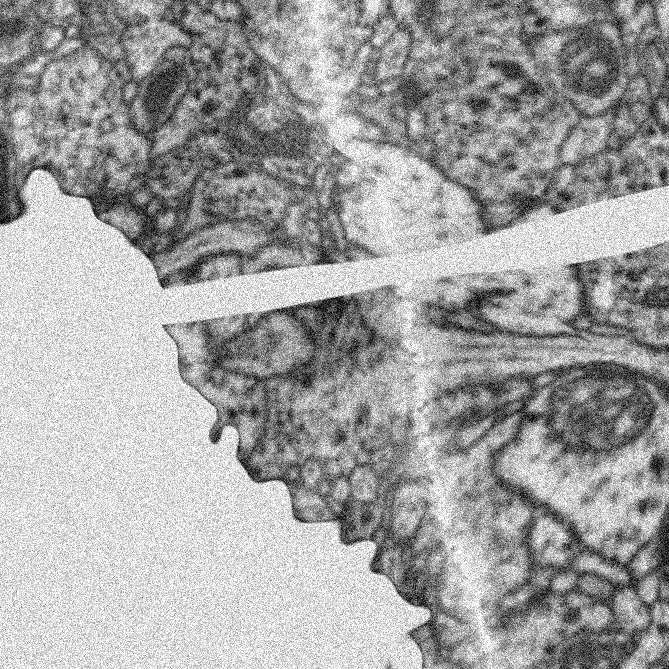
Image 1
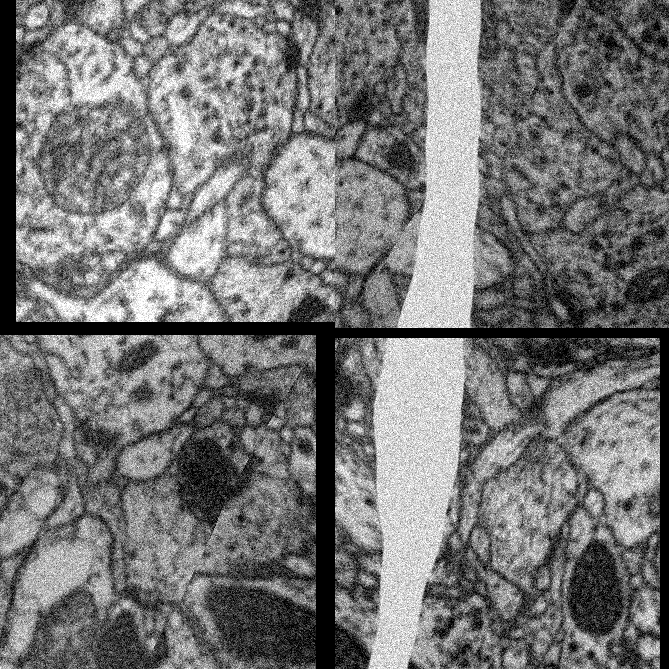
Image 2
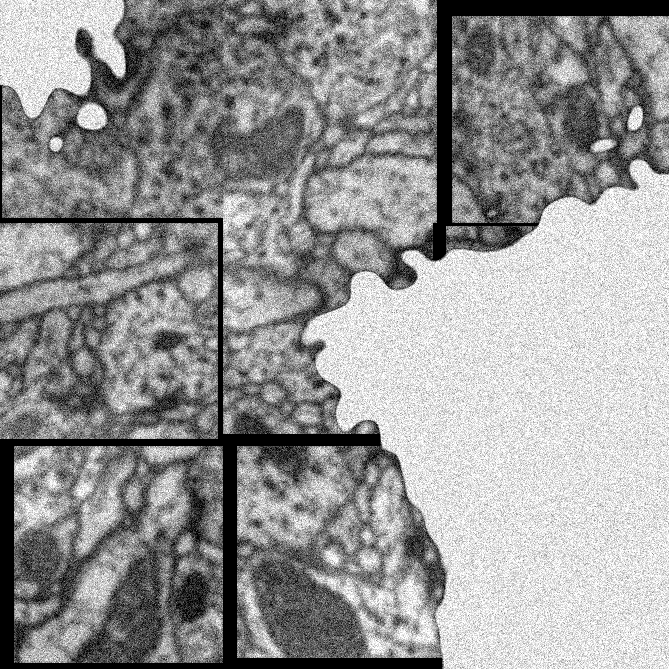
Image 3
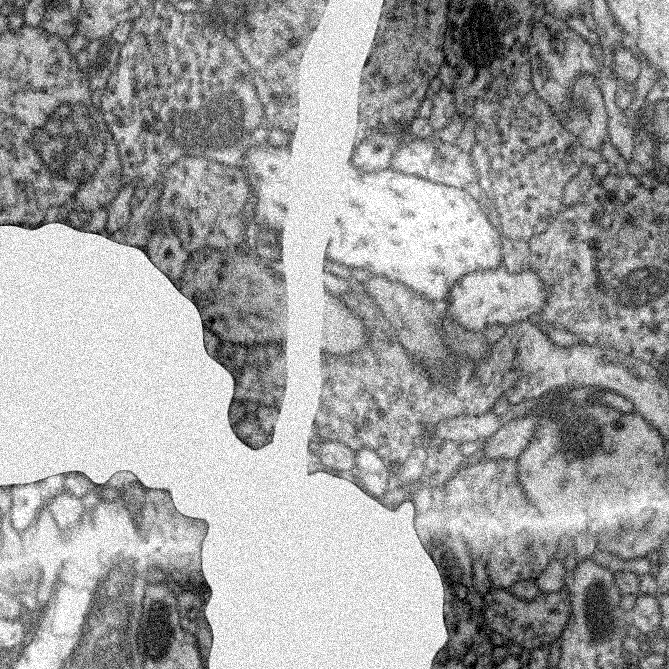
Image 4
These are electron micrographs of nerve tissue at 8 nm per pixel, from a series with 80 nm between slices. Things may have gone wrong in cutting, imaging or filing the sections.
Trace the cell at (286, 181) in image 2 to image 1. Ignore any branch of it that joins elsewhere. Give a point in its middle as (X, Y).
(431, 225)

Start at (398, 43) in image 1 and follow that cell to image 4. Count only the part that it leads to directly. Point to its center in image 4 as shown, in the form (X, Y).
(444, 104)

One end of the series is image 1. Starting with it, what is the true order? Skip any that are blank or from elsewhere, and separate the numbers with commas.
1, 3, 4, 2

